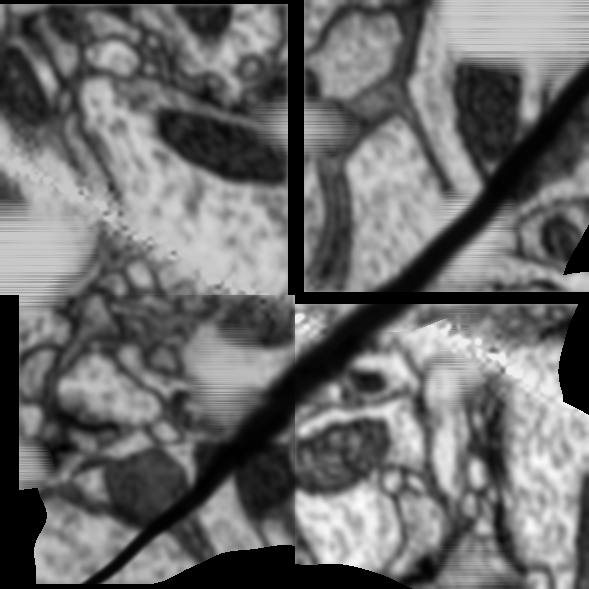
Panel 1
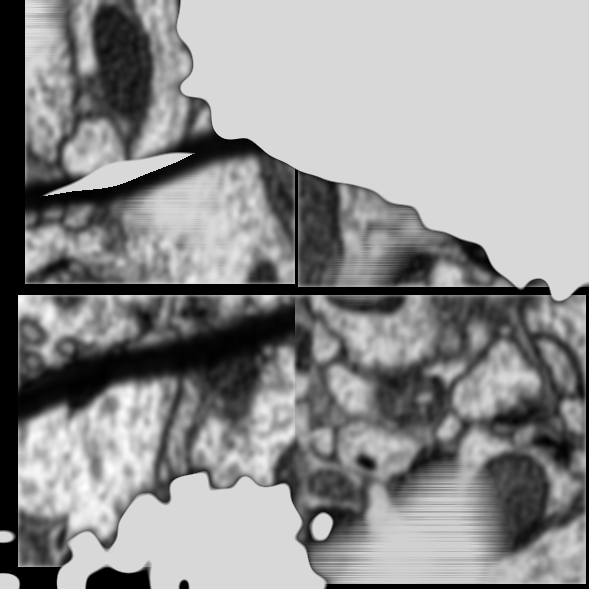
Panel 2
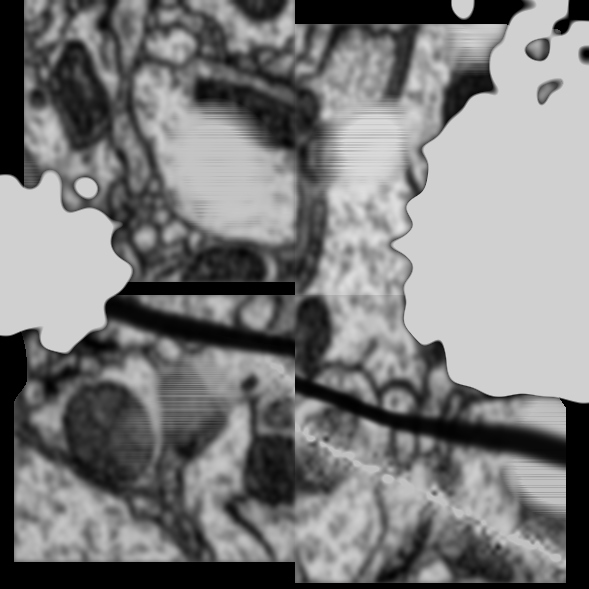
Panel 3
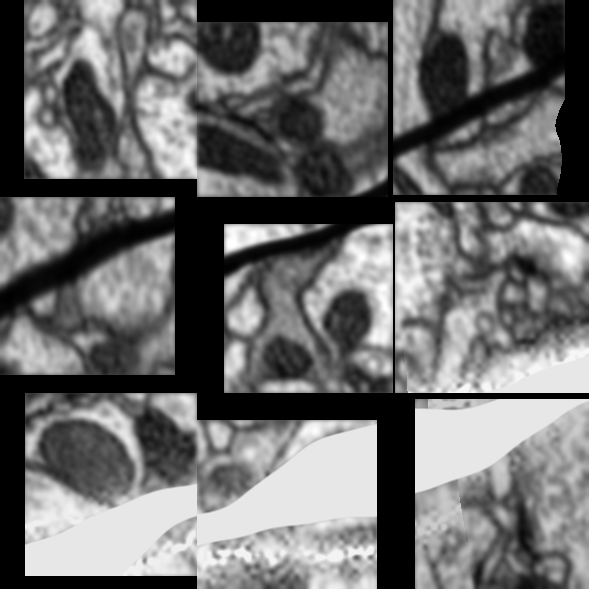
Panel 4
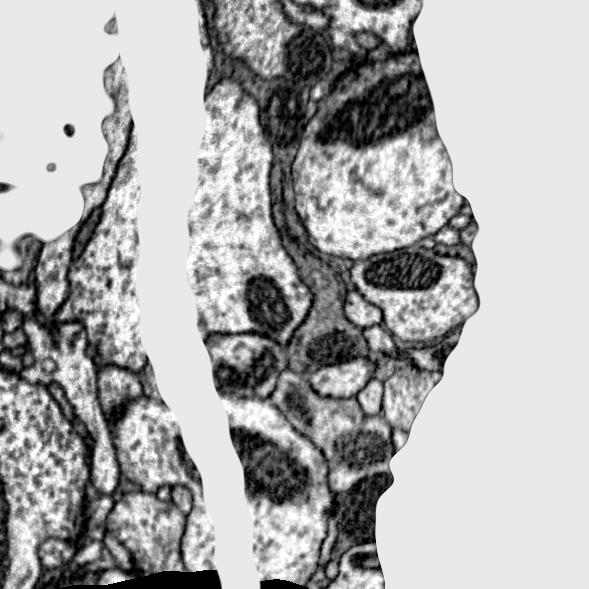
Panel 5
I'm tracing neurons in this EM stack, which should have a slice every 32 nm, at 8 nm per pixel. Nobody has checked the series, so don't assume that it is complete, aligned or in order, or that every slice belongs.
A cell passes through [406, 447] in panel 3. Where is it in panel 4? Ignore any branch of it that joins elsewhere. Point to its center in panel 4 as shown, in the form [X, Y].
[416, 340]

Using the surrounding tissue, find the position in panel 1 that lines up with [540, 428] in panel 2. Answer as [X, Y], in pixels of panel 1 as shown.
[67, 434]

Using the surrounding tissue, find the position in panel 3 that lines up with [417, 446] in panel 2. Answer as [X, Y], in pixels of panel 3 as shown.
[198, 366]

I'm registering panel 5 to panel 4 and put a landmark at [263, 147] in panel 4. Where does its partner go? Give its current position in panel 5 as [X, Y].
[335, 100]

